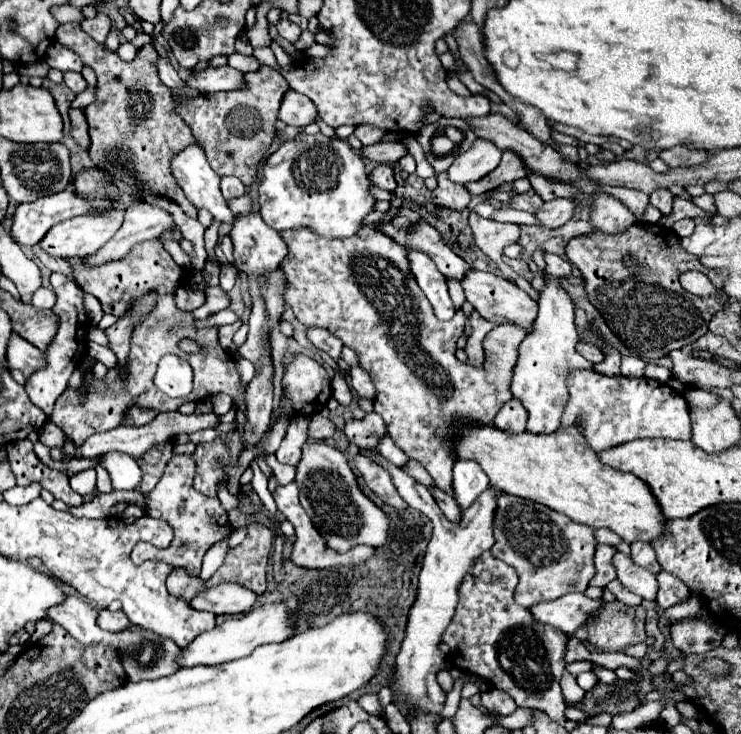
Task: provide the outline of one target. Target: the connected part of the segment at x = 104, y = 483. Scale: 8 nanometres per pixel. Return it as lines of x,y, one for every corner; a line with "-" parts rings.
96,467
96,473
98,473
96,491
98,491
98,493
108,493
108,491
112,491
112,485
110,485
110,477
108,477
108,473
106,473
102,467

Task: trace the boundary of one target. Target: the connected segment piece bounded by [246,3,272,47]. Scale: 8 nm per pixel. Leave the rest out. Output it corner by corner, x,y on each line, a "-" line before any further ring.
264,3
258,5
258,13
256,13
256,23
252,27
246,29
246,35
250,39
252,47
264,47
268,45
268,27
266,27
266,13
272,7
272,3

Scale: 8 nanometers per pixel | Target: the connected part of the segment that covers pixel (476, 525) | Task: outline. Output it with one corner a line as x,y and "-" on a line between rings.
360,449
358,451
362,457
378,463
384,467
400,497
412,507
424,513
432,523
434,523
434,535
428,543
428,551
424,557
424,565
420,571
420,583
418,583
418,597
416,603
410,609
408,615
408,627
406,627
406,639
402,643
402,651
396,657
396,679
392,683
394,691
394,703
402,711
426,711
438,715
446,703
446,693
440,689
436,683
436,673
442,669
442,651
438,649
440,637
450,623
450,617
454,615
456,603
458,603
458,587
466,571
472,567
472,561
484,551
494,545
494,507
496,499
502,491
494,489
492,485
478,495
478,499
472,503
470,509
462,515
460,525
452,525
440,511
440,507
434,503
434,497
430,491
420,485
416,479
412,479
406,471
402,471
398,465
390,463
382,455
376,455
372,449

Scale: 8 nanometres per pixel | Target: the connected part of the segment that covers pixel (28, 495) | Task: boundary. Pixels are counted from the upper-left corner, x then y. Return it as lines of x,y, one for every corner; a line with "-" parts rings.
32,483
28,487
12,487
10,491
4,493
4,499
10,505
26,505
26,503
34,501
36,497
40,497
40,491
42,491
42,487
38,483

